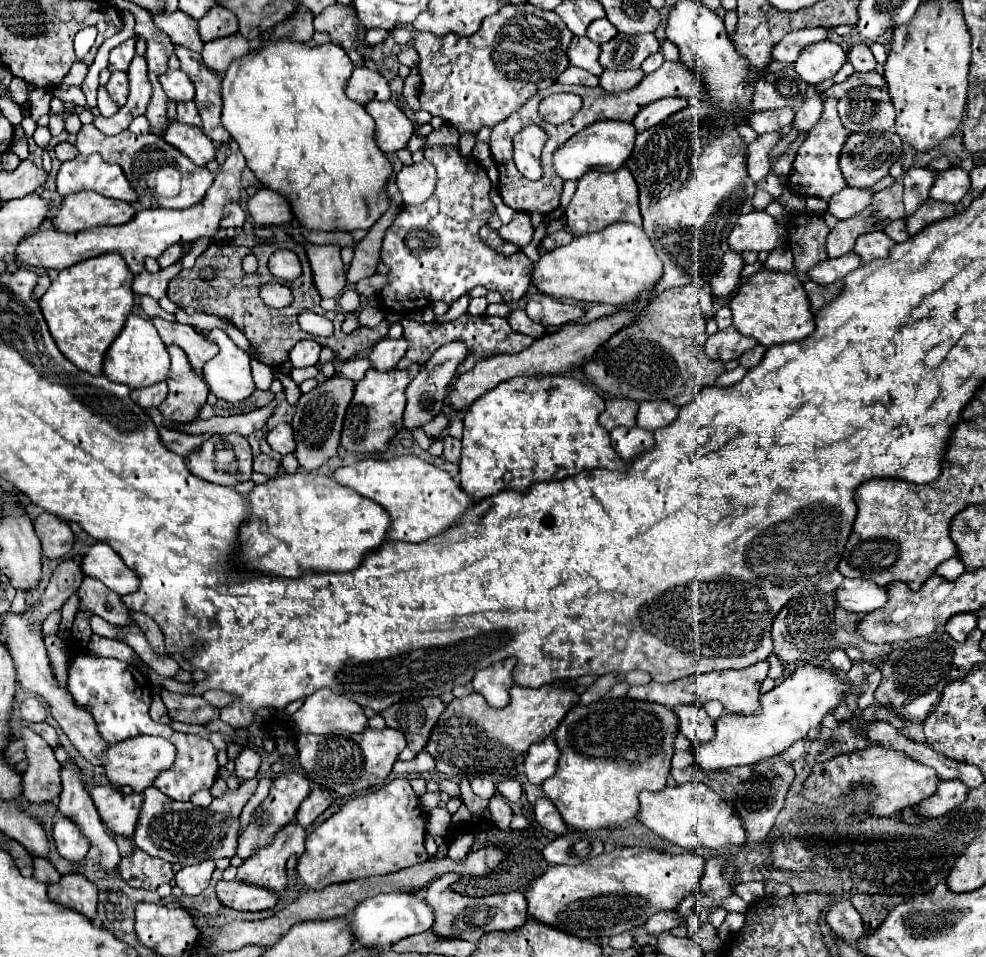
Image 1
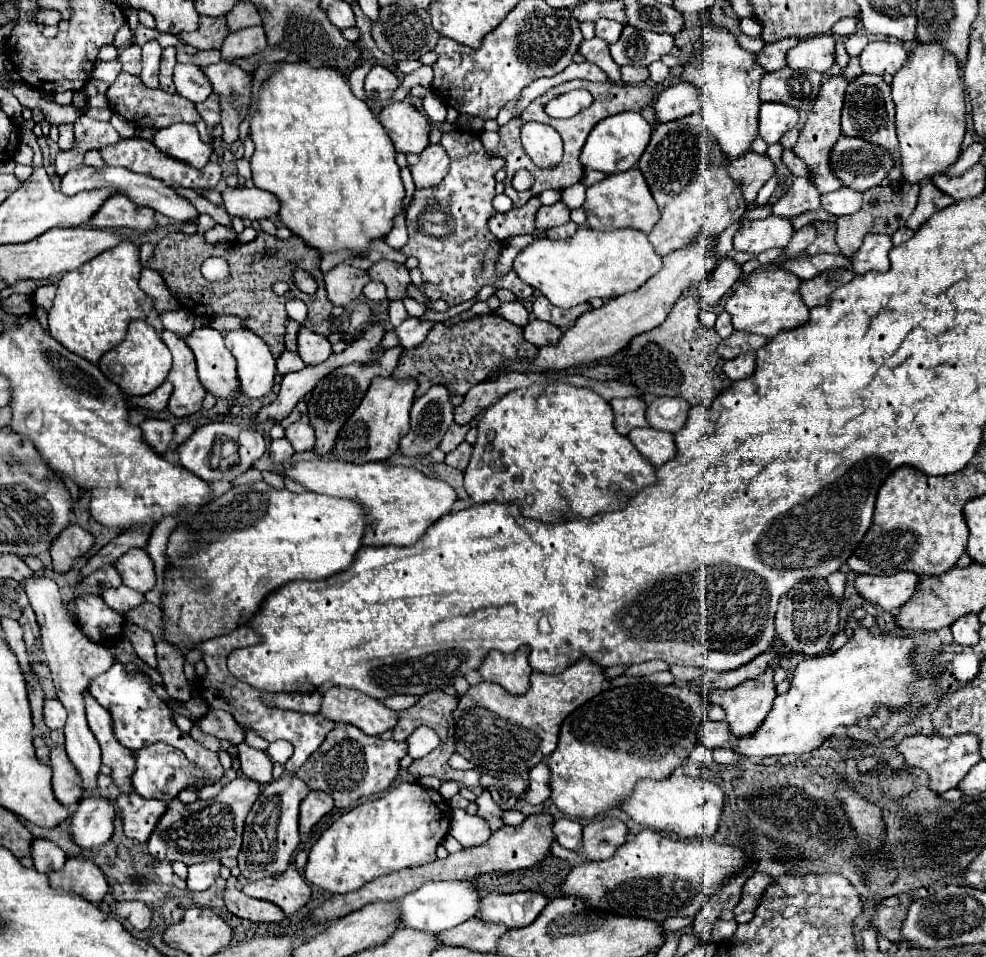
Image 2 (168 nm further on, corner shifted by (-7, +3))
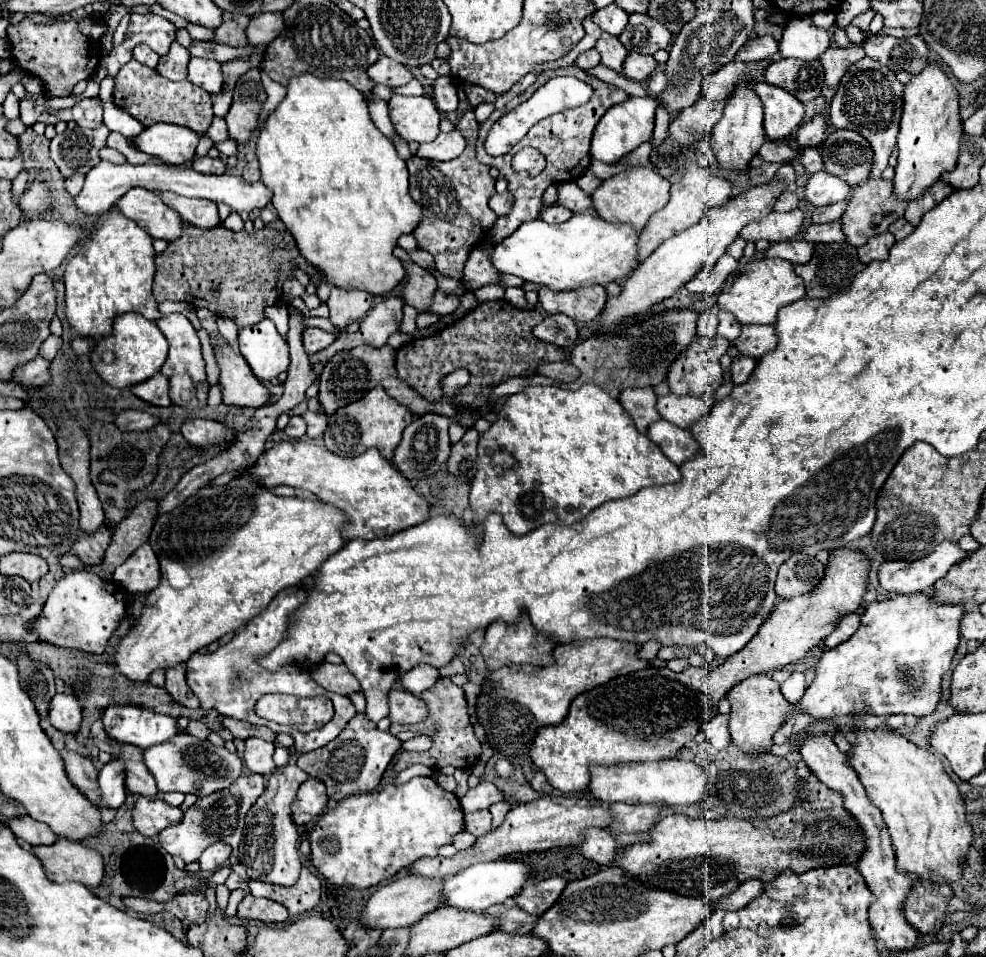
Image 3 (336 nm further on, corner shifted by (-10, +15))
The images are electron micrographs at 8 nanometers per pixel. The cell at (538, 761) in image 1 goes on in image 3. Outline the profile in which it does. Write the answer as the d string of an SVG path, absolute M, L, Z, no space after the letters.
M540 771L534 775L534 779L530 781L530 785L532 785L532 789L538 791L538 793L550 793L550 791L552 791L552 785L548 783L548 779L546 779Z

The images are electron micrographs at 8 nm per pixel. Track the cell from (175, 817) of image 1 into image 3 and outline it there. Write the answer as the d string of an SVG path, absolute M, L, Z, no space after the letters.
M244 773L240 777L240 781L236 781L236 785L232 785L232 789L224 789L220 793L212 793L212 797L198 799L196 805L184 813L184 819L180 825L170 825L168 829L164 829L160 833L160 845L164 845L164 849L170 855L180 857L186 865L198 861L202 851L216 841L228 841L232 845L232 849L236 849L240 843L240 837L242 837L244 817L246 817L248 809L256 803L256 799L264 793L265 785L266 780L262 775Z

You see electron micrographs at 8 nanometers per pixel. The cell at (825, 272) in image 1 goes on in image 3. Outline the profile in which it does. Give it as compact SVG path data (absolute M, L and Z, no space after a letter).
M792 239L792 241L782 241L782 243L772 243L764 255L766 257L780 257L780 259L786 259L794 265L804 265L810 261L812 249L814 249L814 243Z

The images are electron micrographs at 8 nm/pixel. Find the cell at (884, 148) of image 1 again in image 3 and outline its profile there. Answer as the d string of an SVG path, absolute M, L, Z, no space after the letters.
M834 131L820 147L824 167L848 185L864 183L872 169L870 143L854 131Z

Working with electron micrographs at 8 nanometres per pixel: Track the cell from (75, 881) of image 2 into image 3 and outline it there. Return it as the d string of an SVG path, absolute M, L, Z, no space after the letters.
M58 837L52 845L34 847L34 855L42 861L44 873L54 883L78 881L94 889L104 877L104 863L94 849L82 843Z

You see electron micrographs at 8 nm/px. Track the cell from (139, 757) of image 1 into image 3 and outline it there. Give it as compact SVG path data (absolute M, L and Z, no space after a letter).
M186 733L174 735L172 739L146 749L144 763L154 775L156 785L162 793L180 791L180 793L194 793L198 797L206 797L216 791L228 789L244 773L244 763L236 753Z

